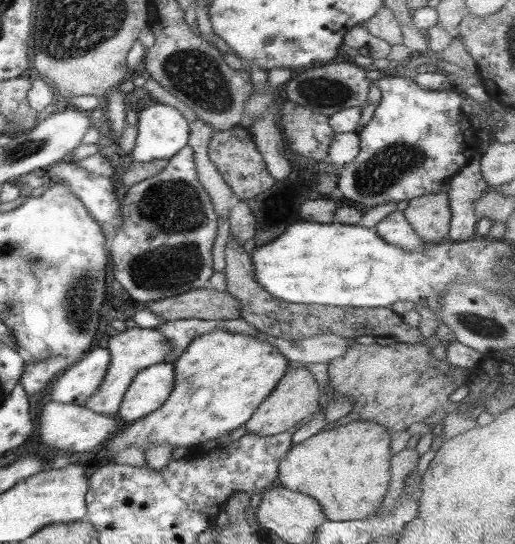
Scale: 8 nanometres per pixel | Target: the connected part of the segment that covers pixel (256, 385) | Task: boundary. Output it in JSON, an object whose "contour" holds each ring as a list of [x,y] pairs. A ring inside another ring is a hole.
{"contour":[[[221,328],[196,337],[173,364],[175,381],[171,396],[157,411],[135,421],[130,427],[122,428],[113,439],[107,441],[106,459],[109,462],[113,462],[115,455],[127,449],[129,445],[135,445],[143,453],[149,449],[151,443],[157,443],[157,445],[165,443],[172,450],[179,447],[191,453],[209,448],[219,439],[223,439],[225,435],[229,435],[233,429],[247,423],[264,399],[267,399],[277,388],[277,384],[291,366],[290,361],[269,342],[255,336],[229,332]]]}

